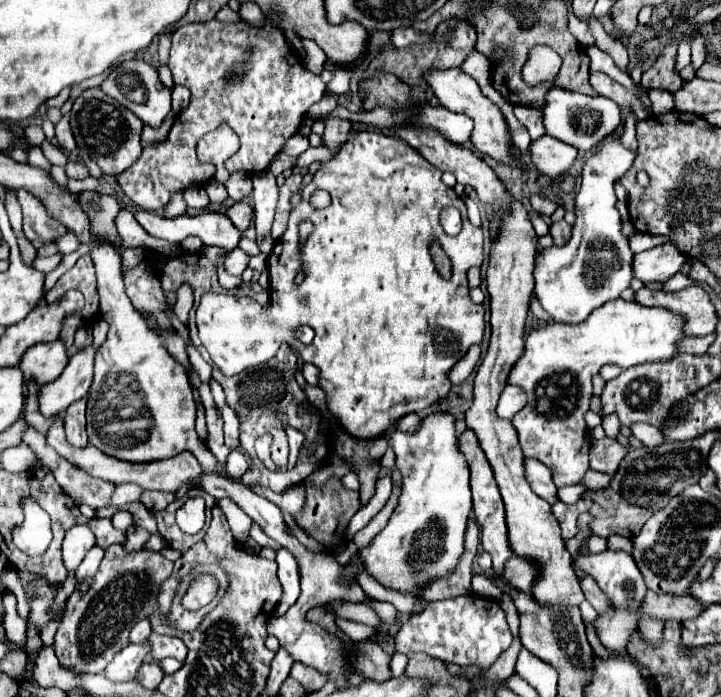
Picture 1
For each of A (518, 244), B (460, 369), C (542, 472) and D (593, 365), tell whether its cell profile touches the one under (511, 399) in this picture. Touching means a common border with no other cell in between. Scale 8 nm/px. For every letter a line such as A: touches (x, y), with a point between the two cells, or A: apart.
A: touches (497, 404)
B: apart
C: apart
D: touches (525, 395)

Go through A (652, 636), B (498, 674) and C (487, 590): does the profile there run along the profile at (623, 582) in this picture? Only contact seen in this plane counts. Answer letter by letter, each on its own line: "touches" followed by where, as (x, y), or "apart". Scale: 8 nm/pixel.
A: touches (637, 623)
B: apart
C: apart

